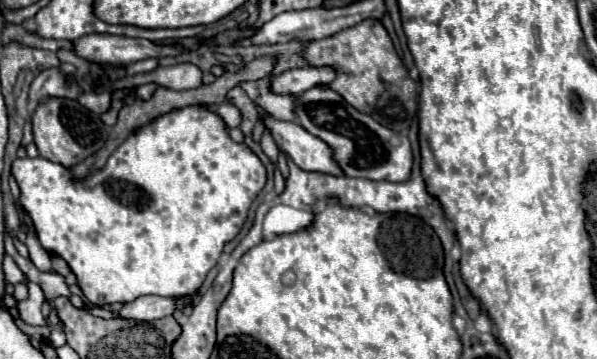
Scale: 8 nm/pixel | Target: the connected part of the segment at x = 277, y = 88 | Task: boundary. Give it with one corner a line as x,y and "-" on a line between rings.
303,67
291,69
271,79
269,91
275,95
299,95
315,85
331,83
335,79
331,67

